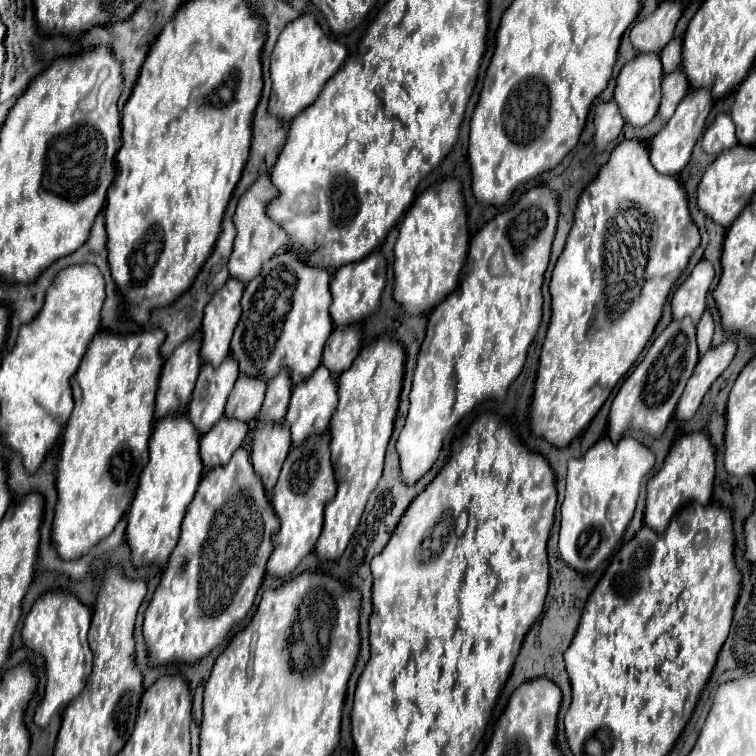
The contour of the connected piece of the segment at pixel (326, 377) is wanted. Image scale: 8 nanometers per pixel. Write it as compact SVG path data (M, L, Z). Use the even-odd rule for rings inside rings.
M318 366L308 380L304 380L302 384L296 384L284 418L284 424L292 434L292 446L302 444L302 440L308 440L314 434L320 436L328 432L328 422L330 422L330 416L334 414L336 404L338 404L338 388L336 388L336 382L330 378L330 372L326 372L326 366Z

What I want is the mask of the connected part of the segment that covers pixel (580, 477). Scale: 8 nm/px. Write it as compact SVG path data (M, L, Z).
M604 436L582 458L568 462L566 498L562 502L562 524L558 552L578 572L594 572L618 546L634 516L642 480L654 466L654 454L638 440L626 436L616 446Z

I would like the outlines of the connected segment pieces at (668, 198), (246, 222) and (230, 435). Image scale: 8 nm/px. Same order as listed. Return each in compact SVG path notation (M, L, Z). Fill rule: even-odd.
M624 140L620 142L612 154L610 160L600 168L596 180L582 192L580 200L578 200L578 208L574 214L574 226L568 234L566 246L554 266L554 274L552 274L552 282L550 282L550 294L552 294L552 320L550 320L550 328L546 334L546 340L542 344L542 362L538 366L538 376L536 376L536 386L534 386L534 396L532 396L532 406L530 406L530 418L532 418L532 434L540 436L544 440L548 440L550 444L564 448L568 446L580 432L584 432L584 428L590 424L590 420L596 416L596 412L600 410L600 406L606 402L606 398L610 396L610 392L614 390L614 386L618 384L618 380L630 370L630 366L638 360L640 352L646 348L660 316L662 316L662 308L664 302L672 290L672 286L676 284L676 280L680 278L680 274L684 272L692 252L696 250L696 246L700 244L700 232L694 226L690 212L688 212L688 198L686 192L682 188L682 184L678 182L676 176L662 176L654 170L654 166L648 160L648 148L638 142L638 140Z
M262 170L260 176L258 176L258 180L240 198L236 214L234 214L234 224L236 224L234 250L232 250L232 256L228 260L230 278L236 278L236 280L248 284L254 276L258 276L258 272L262 270L262 264L266 260L270 260L270 256L274 256L278 252L278 248L282 248L284 244L288 244L288 236L284 234L284 230L266 216L266 204L274 196L276 196L276 192L274 192L274 188L270 184L268 170Z
M222 418L210 432L200 438L200 458L204 464L204 472L228 464L232 454L244 444L250 428L246 422L234 418Z

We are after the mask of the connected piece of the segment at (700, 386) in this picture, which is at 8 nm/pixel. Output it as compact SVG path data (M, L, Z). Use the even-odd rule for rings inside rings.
M720 344L716 348L710 348L704 356L700 356L694 374L688 380L686 390L676 406L676 420L686 422L694 416L710 384L724 372L734 354L736 354L736 344Z

